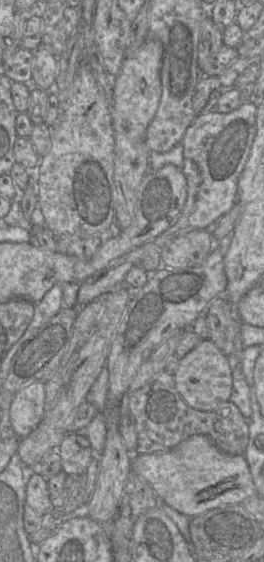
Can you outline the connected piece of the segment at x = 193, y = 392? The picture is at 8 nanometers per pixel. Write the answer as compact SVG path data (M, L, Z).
M202 339L180 359L174 372L175 386L182 399L192 408L209 411L230 399L232 371L228 357L209 339Z

